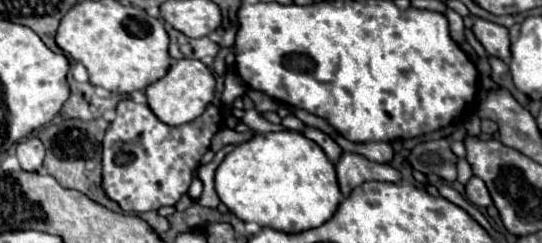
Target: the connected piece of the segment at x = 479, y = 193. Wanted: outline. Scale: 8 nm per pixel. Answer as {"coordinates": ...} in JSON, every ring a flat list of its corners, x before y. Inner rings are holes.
{"coordinates":[[472,176,466,184,466,198,476,206,490,206,492,204,492,198,486,190,486,184,476,176]]}

